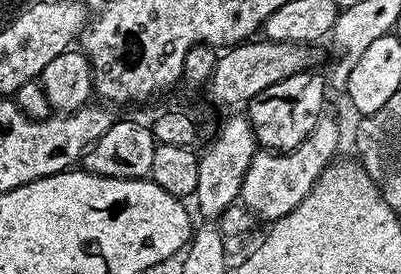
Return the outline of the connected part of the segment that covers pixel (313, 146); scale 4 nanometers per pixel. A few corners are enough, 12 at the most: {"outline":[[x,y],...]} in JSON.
{"outline":[[323,117],[292,151],[260,150],[238,202],[259,221],[293,213],[341,147]]}

